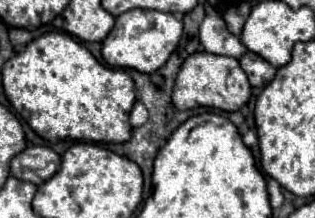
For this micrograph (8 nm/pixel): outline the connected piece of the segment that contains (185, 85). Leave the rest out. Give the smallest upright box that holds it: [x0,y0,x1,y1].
[172,53,252,113]

